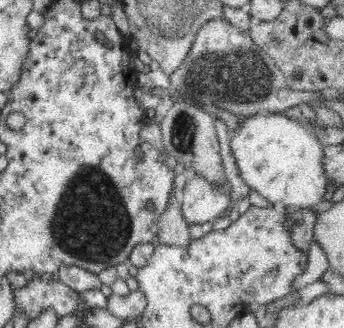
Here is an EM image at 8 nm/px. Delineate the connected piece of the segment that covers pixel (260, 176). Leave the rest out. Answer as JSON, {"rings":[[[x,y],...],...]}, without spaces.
{"rings":[[[254,113],[232,131],[230,147],[243,181],[270,204],[308,208],[326,197],[328,178],[322,164],[325,145],[300,121],[282,113]]]}

